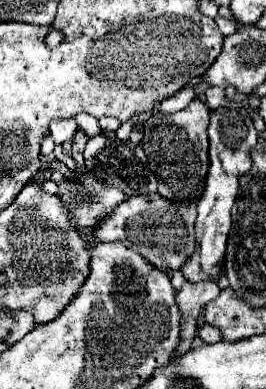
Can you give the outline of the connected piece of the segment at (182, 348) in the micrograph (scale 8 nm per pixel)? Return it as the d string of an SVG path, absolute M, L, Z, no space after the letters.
M214 279L200 281L200 283L186 281L184 287L178 291L176 301L180 303L184 321L182 321L182 341L176 349L176 353L186 353L192 347L192 339L196 335L196 319L202 313L204 305L214 301L214 297L218 293L220 293L220 287Z

